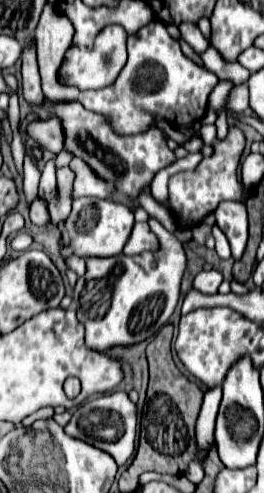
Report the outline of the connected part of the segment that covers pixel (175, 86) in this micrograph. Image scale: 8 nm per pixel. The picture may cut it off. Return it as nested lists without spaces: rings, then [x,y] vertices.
[[[153,21],[153,23],[145,25],[143,29],[139,29],[135,35],[131,35],[127,39],[127,53],[129,53],[127,65],[121,69],[117,81],[111,87],[105,87],[101,91],[81,91],[79,93],[77,99],[85,109],[107,115],[113,129],[121,135],[123,133],[139,133],[139,131],[149,129],[151,125],[155,125],[155,121],[153,121],[155,115],[163,117],[167,123],[171,123],[175,127],[203,119],[203,115],[207,111],[207,97],[219,79],[207,67],[187,59],[179,47],[179,41],[167,33],[163,23]]]

